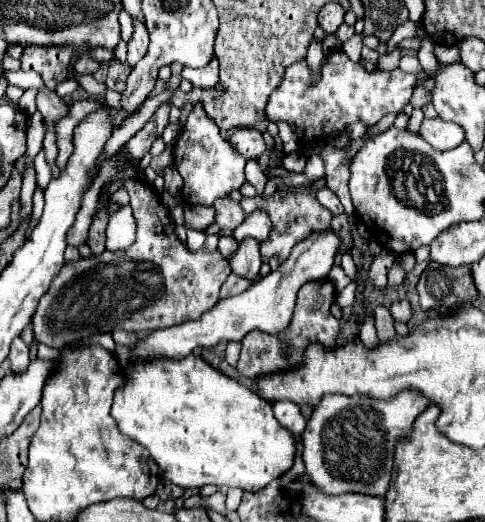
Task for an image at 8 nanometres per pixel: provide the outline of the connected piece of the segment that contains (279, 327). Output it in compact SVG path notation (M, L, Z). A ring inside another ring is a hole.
M323 230L323 232L313 232L307 236L303 242L299 242L291 256L281 262L281 266L267 274L265 278L257 280L251 288L245 292L219 300L215 308L205 312L199 320L193 322L183 322L179 326L155 330L149 338L139 340L137 348L131 350L131 362L137 358L183 358L191 354L197 346L215 346L219 340L241 340L247 332L251 330L261 330L267 334L277 334L291 324L293 308L295 308L295 296L303 284L309 280L323 280L329 276L329 270L333 266L333 258L339 250L339 234L335 230Z

